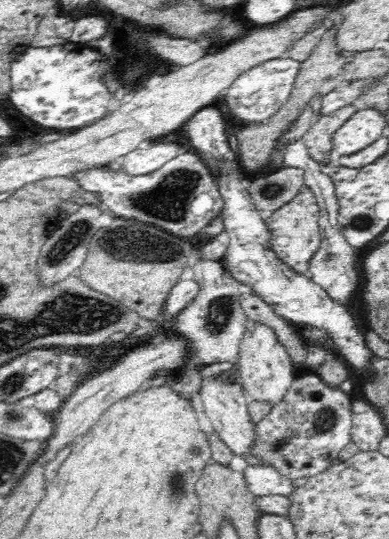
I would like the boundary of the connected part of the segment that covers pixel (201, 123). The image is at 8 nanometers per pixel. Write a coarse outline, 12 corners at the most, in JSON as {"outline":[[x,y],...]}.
{"outline":[[216,103],[194,113],[186,126],[201,157],[235,160],[229,121]]}

